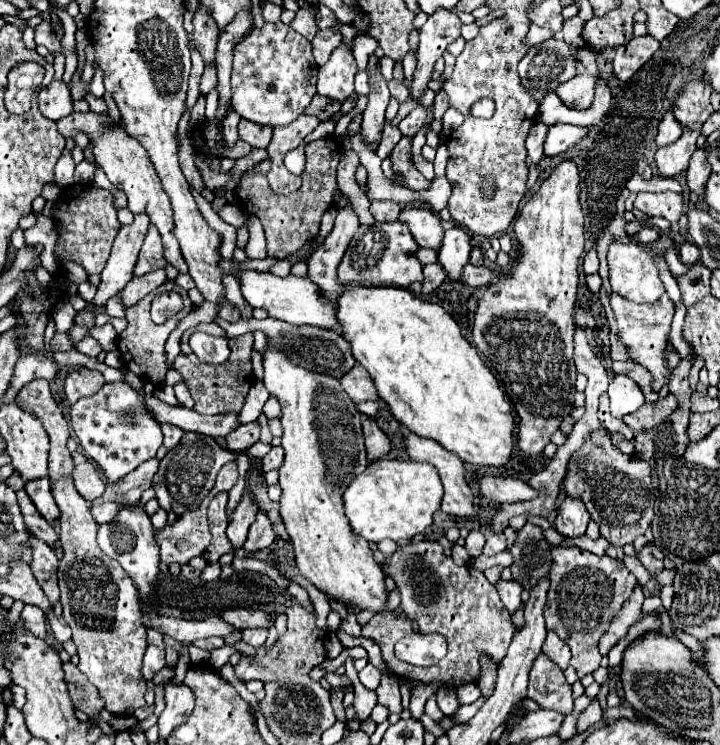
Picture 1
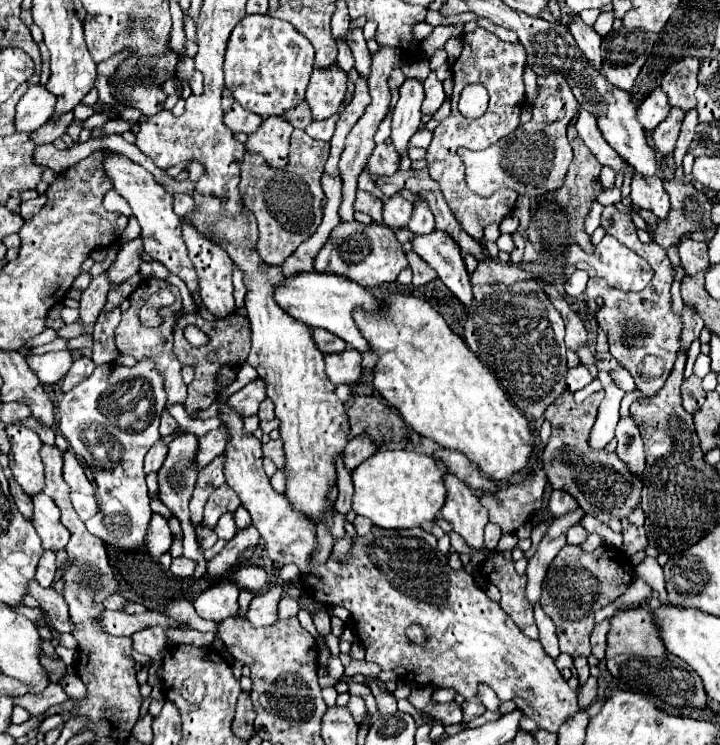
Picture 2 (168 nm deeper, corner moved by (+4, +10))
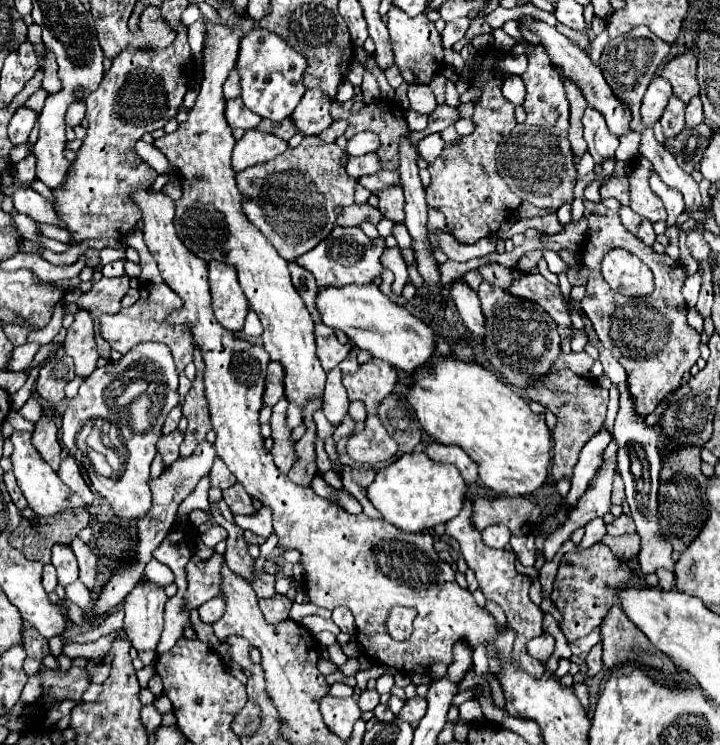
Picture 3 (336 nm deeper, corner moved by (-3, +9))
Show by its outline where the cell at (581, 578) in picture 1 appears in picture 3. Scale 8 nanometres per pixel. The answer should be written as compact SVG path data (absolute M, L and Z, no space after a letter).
M597 543L581 553L565 553L559 565L559 573L555 579L555 589L551 593L551 601L563 615L561 631L569 641L589 635L595 627L601 625L603 613L615 603L615 593L631 583L629 563L617 559L609 547Z

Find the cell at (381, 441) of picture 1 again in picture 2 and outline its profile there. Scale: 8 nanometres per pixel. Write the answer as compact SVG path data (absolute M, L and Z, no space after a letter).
M364 432L364 434L356 436L356 438L352 438L350 444L348 444L348 448L344 450L344 466L348 470L354 470L358 464L362 464L376 450L378 450L376 448L376 442Z

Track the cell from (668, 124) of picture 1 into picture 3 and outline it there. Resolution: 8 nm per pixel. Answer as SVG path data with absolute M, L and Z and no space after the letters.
M655 77L643 97L643 105L641 105L641 117L645 125L655 125L659 121L659 113L663 113L665 105L667 105L667 97L671 97L671 85L667 79L663 77Z

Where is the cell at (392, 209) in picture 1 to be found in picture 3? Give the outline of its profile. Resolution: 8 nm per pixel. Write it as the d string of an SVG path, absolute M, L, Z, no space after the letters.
M363 203L363 205L351 205L351 207L345 207L343 213L337 217L337 225L339 227L359 227L363 221L369 221L373 225L377 225L381 221L381 213L379 209L371 207L369 203Z

